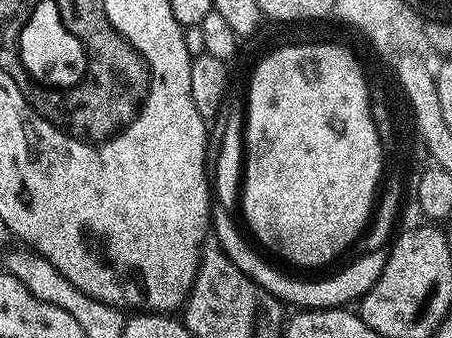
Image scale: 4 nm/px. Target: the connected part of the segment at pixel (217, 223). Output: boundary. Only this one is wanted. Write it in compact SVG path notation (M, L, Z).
M214 202L210 208L211 231L213 237L216 237L218 248L241 273L244 273L255 281L260 288L271 293L273 297L281 301L286 306L293 305L295 309L321 310L323 308L340 308L349 305L349 302L360 300L371 286L375 285L375 281L379 279L383 267L386 265L386 257L388 250L382 248L367 253L358 254L349 265L345 266L341 271L325 278L315 281L305 281L303 279L295 279L275 266L271 265L265 258L261 257L252 247L252 242L237 229L235 218L232 212L229 212L223 205Z

